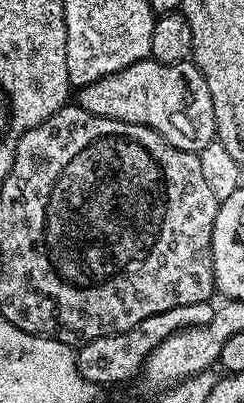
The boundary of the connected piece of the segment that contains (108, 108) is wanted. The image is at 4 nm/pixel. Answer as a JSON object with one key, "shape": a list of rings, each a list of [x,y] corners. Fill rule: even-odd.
{"shape":[[[150,57],[137,61],[109,77],[78,88],[77,106],[93,113],[97,117],[116,119],[126,123],[145,125],[153,129],[166,143],[182,151],[201,152],[205,145],[216,142],[217,132],[213,117],[213,97],[209,97],[209,85],[205,85],[205,77],[196,69],[194,62],[159,63]]]}

